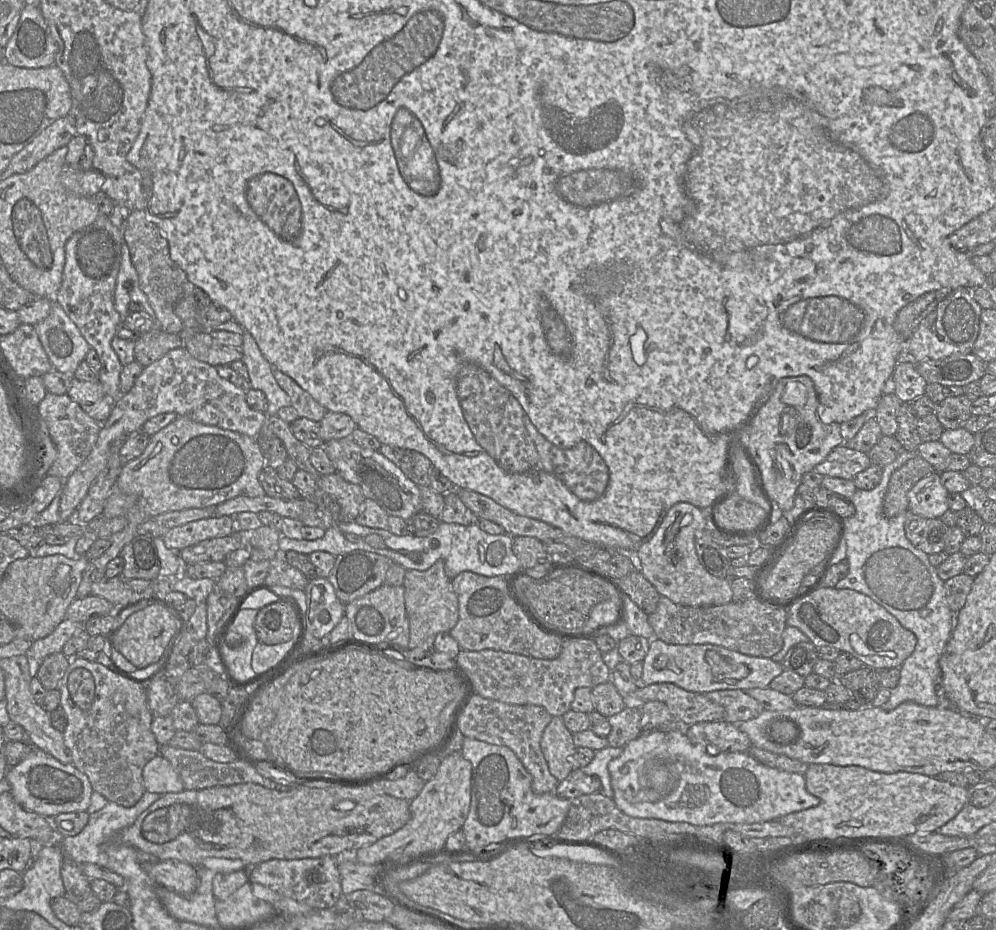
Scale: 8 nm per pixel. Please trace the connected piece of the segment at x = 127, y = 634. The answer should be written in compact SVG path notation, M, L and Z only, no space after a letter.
M150 605L128 616L122 627L108 637L113 647L137 669L145 668L162 658L177 627L177 620L159 605Z

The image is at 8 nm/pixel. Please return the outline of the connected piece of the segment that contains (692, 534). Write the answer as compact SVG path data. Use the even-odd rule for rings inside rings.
M679 502L668 510L654 535L637 550L643 576L661 596L676 604L713 606L733 601L730 581L710 574L696 554L696 534L707 527L704 510L687 502Z

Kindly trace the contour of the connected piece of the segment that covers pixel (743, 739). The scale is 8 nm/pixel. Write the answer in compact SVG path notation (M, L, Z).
M724 720L692 724L685 727L685 734L693 744L704 746L709 755L748 752L751 747L748 735Z

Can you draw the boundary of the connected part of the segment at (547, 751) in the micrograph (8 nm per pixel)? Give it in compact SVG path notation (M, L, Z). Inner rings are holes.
M554 716L543 731L541 750L550 773L561 782L576 769L574 754L576 746L573 734L564 725L561 716Z

